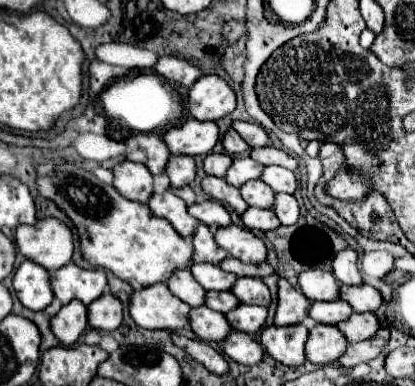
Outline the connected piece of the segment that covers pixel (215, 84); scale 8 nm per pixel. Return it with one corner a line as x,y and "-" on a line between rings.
203,75
187,93
187,111
199,121
217,121
235,109
235,93
219,75

